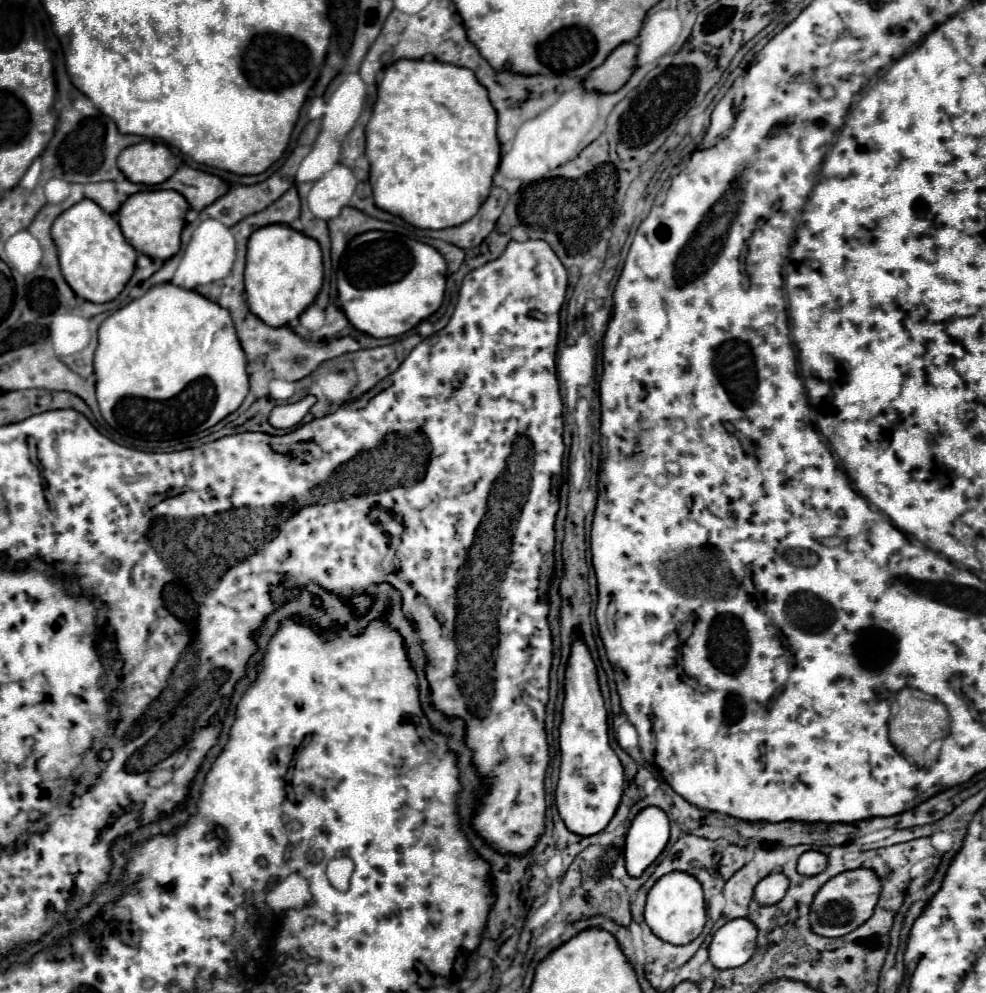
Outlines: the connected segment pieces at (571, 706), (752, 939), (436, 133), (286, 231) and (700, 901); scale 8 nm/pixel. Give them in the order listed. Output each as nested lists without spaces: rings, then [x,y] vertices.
[[[578,638],[566,666],[566,698],[560,724],[560,780],[556,808],[566,828],[578,836],[598,834],[612,820],[624,787],[624,770],[608,742],[608,714],[598,688],[596,666],[586,644]]]
[[[730,920],[710,942],[710,964],[718,970],[738,968],[746,964],[756,948],[756,928],[750,920]]]
[[[438,60],[394,62],[384,70],[374,112],[366,124],[366,156],[370,160],[370,186],[378,208],[400,216],[416,228],[442,230],[464,224],[490,196],[492,178],[500,162],[496,110],[488,100],[488,90],[468,68]]]
[[[286,224],[258,228],[248,240],[244,276],[244,292],[250,312],[268,326],[288,326],[290,322],[298,320],[298,316],[316,300],[322,288],[324,270],[320,246],[314,238],[308,238]]]
[[[670,872],[668,876],[662,876],[648,892],[644,920],[650,930],[668,944],[682,946],[692,942],[702,934],[706,924],[706,902],[700,884],[696,884],[686,872]]]

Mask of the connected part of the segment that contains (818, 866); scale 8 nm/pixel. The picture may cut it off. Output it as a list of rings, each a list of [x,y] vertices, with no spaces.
[[[808,850],[798,860],[798,872],[802,876],[816,876],[816,874],[820,874],[826,868],[826,862],[828,860],[826,860],[824,854],[820,854],[816,850]]]

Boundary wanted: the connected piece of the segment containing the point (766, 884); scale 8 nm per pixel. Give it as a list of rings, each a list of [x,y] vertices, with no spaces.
[[[782,872],[770,874],[764,880],[760,880],[758,886],[754,888],[754,900],[760,906],[772,906],[784,898],[786,890],[788,890],[788,878]]]

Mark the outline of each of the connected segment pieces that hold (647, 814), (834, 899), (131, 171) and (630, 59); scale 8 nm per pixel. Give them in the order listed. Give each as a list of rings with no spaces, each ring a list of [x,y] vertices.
[[[644,808],[632,822],[626,836],[626,870],[630,876],[638,878],[664,850],[670,838],[668,816],[656,808]]]
[[[868,868],[848,870],[834,878],[830,878],[814,896],[814,902],[810,906],[810,928],[814,934],[824,938],[838,938],[846,936],[848,932],[856,930],[860,924],[864,924],[878,902],[880,896],[880,880],[878,876]]]
[[[144,140],[140,144],[124,148],[118,156],[118,168],[136,184],[162,184],[178,168],[176,156],[166,144]]]
[[[632,42],[620,44],[620,48],[616,48],[600,68],[594,68],[584,78],[584,90],[616,92],[628,82],[634,70],[636,70],[636,44]]]

